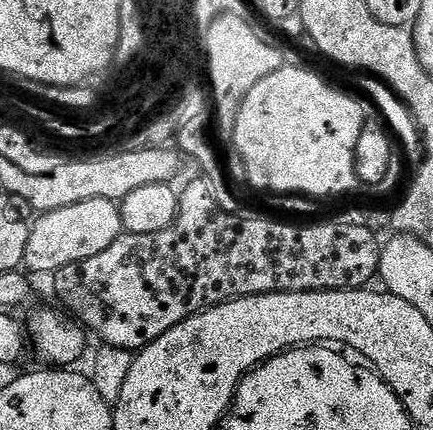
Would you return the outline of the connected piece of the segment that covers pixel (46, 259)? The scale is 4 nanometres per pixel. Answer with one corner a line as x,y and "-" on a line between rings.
104,197
85,199
85,203
72,203
69,207
54,209
36,218
31,225
29,243
25,243
23,256
23,265
31,275
54,275
69,263
93,259
93,255
101,255
101,251
105,251
105,247
109,247
109,243
113,243
113,239
125,231
118,204

